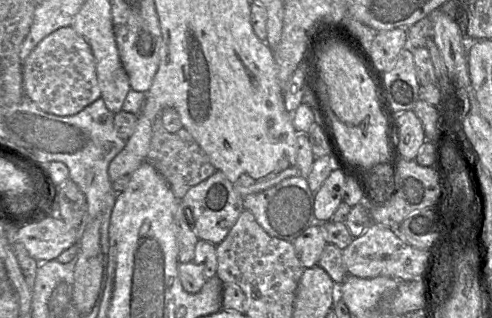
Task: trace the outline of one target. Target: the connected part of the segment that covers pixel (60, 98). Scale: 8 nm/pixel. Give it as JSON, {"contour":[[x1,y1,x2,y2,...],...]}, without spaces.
{"contour":[[71,26,59,28,40,41,23,63,22,74,24,94,50,114,71,116,101,97,91,47]]}

